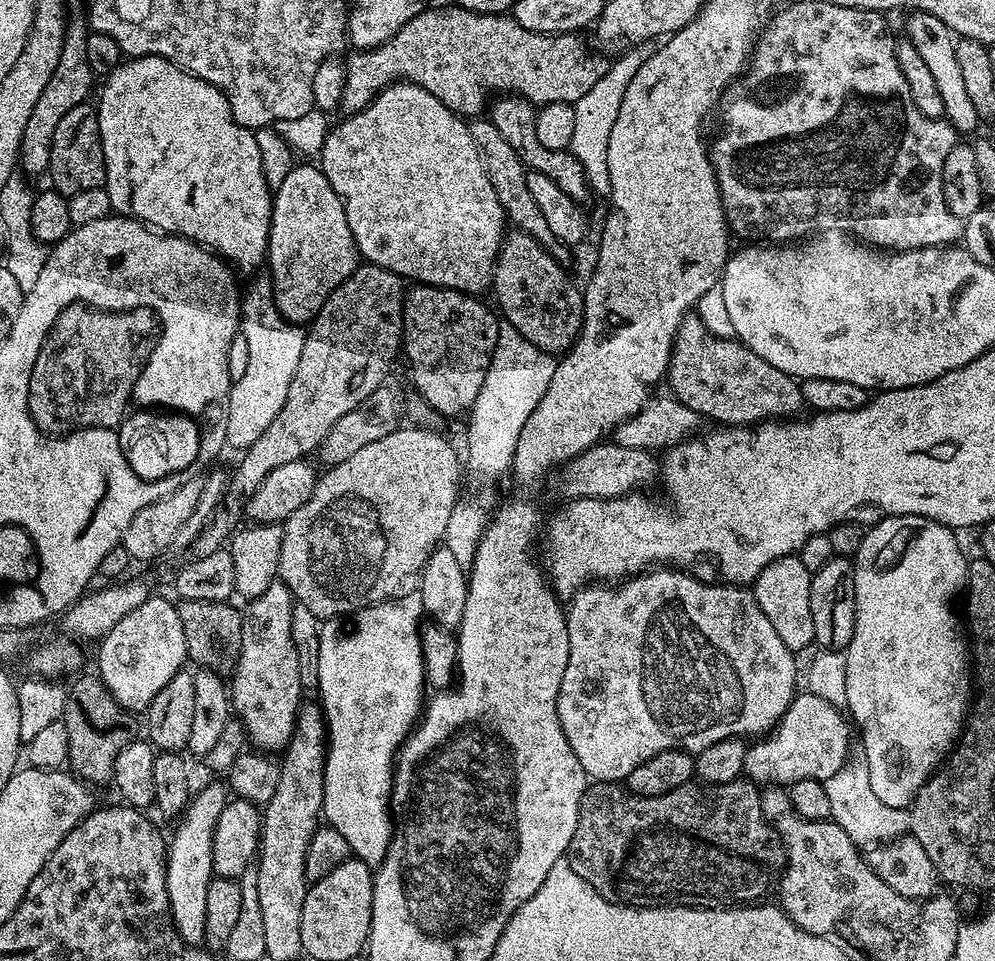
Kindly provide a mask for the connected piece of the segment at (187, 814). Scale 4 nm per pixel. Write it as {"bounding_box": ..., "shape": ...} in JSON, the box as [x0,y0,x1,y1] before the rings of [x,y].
{"bounding_box":[166,783,226,945],"shape":[[[223,783],[208,784],[197,791],[188,801],[187,808],[175,821],[176,829],[172,832],[172,840],[166,844],[166,890],[172,911],[172,920],[180,939],[185,945],[203,945],[208,935],[208,915],[206,914],[206,890],[214,879],[212,871],[212,839],[214,826],[218,826],[218,816],[222,814],[226,803],[226,788]]]}

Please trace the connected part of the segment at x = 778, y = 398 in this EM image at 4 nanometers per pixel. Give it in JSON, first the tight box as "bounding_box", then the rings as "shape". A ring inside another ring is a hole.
{"bounding_box":[666,314,805,426],"shape":[[[696,314],[685,316],[680,329],[676,331],[676,341],[672,347],[672,357],[668,363],[666,384],[669,384],[671,395],[684,403],[690,410],[699,413],[701,417],[709,416],[712,422],[722,426],[751,426],[762,420],[777,418],[792,418],[799,408],[805,407],[800,393],[800,384],[795,376],[788,376],[778,366],[770,366],[766,358],[758,358],[754,350],[740,343],[735,338],[715,336],[700,321]]]}

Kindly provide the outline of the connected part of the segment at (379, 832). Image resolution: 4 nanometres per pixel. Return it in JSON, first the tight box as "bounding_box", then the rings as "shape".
{"bounding_box":[318,591,426,870],"shape":[[[419,591],[406,592],[397,595],[395,598],[383,600],[380,604],[371,604],[365,608],[359,608],[356,612],[349,612],[347,616],[334,616],[325,619],[320,626],[320,641],[318,642],[318,700],[324,709],[324,719],[328,721],[328,757],[324,763],[324,807],[322,816],[331,828],[338,830],[338,834],[342,834],[342,838],[346,838],[349,853],[373,870],[379,868],[384,861],[384,855],[388,853],[394,831],[394,817],[390,811],[390,801],[396,754],[399,752],[401,744],[408,739],[409,732],[416,727],[426,703],[426,695],[424,696],[426,681],[424,678],[424,663],[422,662],[422,646],[420,645],[420,629],[426,613],[422,606]]]}

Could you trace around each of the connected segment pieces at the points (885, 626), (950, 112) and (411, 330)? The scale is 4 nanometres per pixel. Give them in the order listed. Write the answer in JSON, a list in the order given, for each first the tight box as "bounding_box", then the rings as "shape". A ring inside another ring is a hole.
[{"bounding_box":[844,516,974,808],"shape":[[[888,516],[888,517],[887,517],[887,518],[886,518],[886,519],[884,519],[884,520],[879,520],[879,521],[878,521],[878,523],[876,523],[876,524],[874,524],[874,525],[871,525],[871,527],[869,527],[869,528],[868,528],[868,529],[867,529],[867,531],[865,531],[865,533],[864,533],[864,537],[863,537],[863,538],[862,538],[862,546],[861,546],[861,547],[860,547],[860,549],[859,549],[859,550],[857,550],[857,551],[856,551],[856,554],[855,554],[855,557],[854,557],[854,563],[855,563],[855,566],[856,566],[856,569],[855,569],[855,570],[854,570],[854,602],[855,602],[855,603],[856,603],[856,621],[855,621],[855,622],[854,622],[854,634],[853,634],[853,635],[852,635],[852,637],[851,637],[851,638],[850,638],[850,642],[849,642],[849,643],[848,643],[848,647],[847,647],[847,649],[846,649],[846,651],[845,651],[845,652],[844,652],[844,657],[845,657],[845,658],[846,658],[846,702],[847,702],[847,703],[848,703],[848,707],[847,707],[847,711],[848,711],[848,712],[849,712],[849,713],[850,713],[850,716],[851,716],[851,719],[852,719],[852,720],[853,720],[853,721],[854,721],[854,724],[855,724],[855,727],[856,727],[856,728],[857,728],[857,729],[858,729],[858,740],[859,740],[859,743],[860,743],[860,740],[861,740],[861,742],[862,742],[862,743],[864,743],[864,749],[862,749],[862,755],[863,755],[863,758],[864,758],[864,761],[865,761],[865,762],[866,762],[866,763],[867,763],[867,764],[868,764],[868,769],[869,769],[869,770],[870,770],[870,787],[872,787],[872,789],[873,789],[873,790],[874,790],[874,794],[878,794],[878,799],[880,799],[880,800],[881,800],[881,802],[886,802],[886,806],[894,806],[894,807],[895,807],[895,808],[908,808],[908,807],[909,807],[909,805],[911,805],[911,802],[912,802],[912,800],[913,800],[913,798],[915,798],[915,796],[916,796],[916,795],[917,795],[917,794],[918,794],[918,790],[919,790],[919,789],[920,789],[920,788],[921,788],[921,787],[922,787],[922,785],[924,785],[924,784],[925,784],[925,783],[926,783],[926,781],[927,781],[927,780],[928,780],[928,777],[929,777],[929,776],[931,776],[931,775],[932,775],[932,773],[933,773],[933,772],[935,772],[935,771],[936,771],[936,769],[937,769],[937,767],[938,767],[938,765],[939,765],[939,764],[940,764],[940,763],[941,763],[941,761],[943,761],[943,760],[944,760],[944,759],[945,759],[945,757],[947,757],[947,755],[948,755],[948,753],[949,753],[949,752],[951,752],[951,751],[952,751],[952,749],[953,749],[953,747],[954,747],[954,745],[955,745],[955,744],[956,744],[956,743],[957,743],[957,741],[959,741],[959,739],[960,739],[960,734],[961,734],[961,732],[963,732],[963,730],[964,730],[964,726],[965,726],[965,723],[966,723],[966,721],[967,721],[967,719],[968,719],[968,717],[969,717],[969,715],[970,715],[970,697],[971,697],[971,696],[972,696],[972,695],[973,695],[973,692],[974,692],[974,676],[973,676],[973,673],[972,673],[972,672],[971,672],[971,671],[970,671],[970,644],[969,644],[969,641],[968,641],[968,640],[967,640],[967,639],[966,639],[966,632],[965,632],[965,629],[964,629],[964,628],[963,628],[963,627],[962,627],[962,620],[961,620],[961,617],[960,617],[960,616],[959,616],[959,615],[958,615],[958,612],[957,612],[957,616],[958,616],[958,617],[956,617],[956,612],[955,612],[955,610],[954,610],[954,609],[952,609],[952,603],[954,603],[954,602],[955,602],[955,600],[956,600],[956,595],[958,595],[958,596],[957,596],[957,600],[958,600],[958,597],[959,597],[959,596],[960,596],[960,595],[961,595],[961,592],[962,592],[962,585],[963,585],[963,584],[964,584],[964,583],[965,583],[965,581],[967,581],[967,578],[968,578],[968,562],[969,562],[969,557],[968,557],[968,556],[967,556],[967,555],[965,555],[965,556],[964,556],[964,552],[963,552],[963,550],[962,550],[962,549],[960,549],[960,544],[959,544],[959,542],[958,542],[958,541],[956,541],[956,536],[957,536],[957,533],[956,533],[956,532],[955,532],[955,531],[953,531],[953,529],[951,529],[951,528],[947,528],[947,526],[945,526],[945,525],[944,525],[944,524],[939,524],[939,523],[938,523],[938,522],[934,522],[934,521],[933,521],[933,520],[931,520],[931,519],[930,519],[930,518],[922,518],[922,517],[921,517],[921,516]]]},{"bounding_box":[904,10,978,133],"shape":[[[912,10],[907,13],[907,16],[908,21],[904,24],[905,30],[908,31],[907,43],[912,44],[914,50],[918,50],[922,62],[926,62],[930,75],[934,77],[934,82],[938,86],[938,96],[942,98],[943,119],[954,125],[957,133],[974,131],[976,124],[978,125],[978,117],[970,102],[961,70],[958,67],[957,37],[946,26],[946,22],[942,22],[942,18],[934,18],[934,14]]]},{"bounding_box":[402,283,501,417],"shape":[[[422,283],[409,287],[404,298],[402,352],[405,357],[408,355],[408,364],[412,367],[412,384],[420,391],[421,398],[444,416],[463,417],[471,410],[474,398],[478,398],[478,390],[482,390],[482,382],[486,382],[486,370],[490,370],[501,321],[497,313],[480,300],[483,299],[467,292]]]}]

